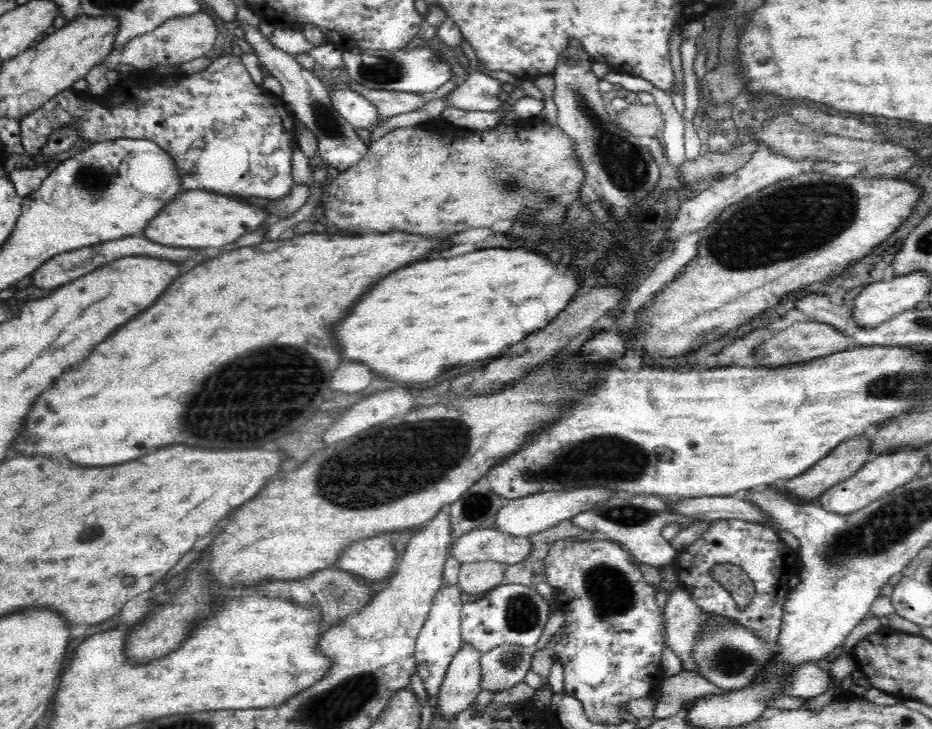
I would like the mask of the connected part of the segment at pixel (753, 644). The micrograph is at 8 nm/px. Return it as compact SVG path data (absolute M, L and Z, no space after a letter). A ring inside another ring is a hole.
M728 624L713 633L704 631L703 635L697 638L692 656L697 664L697 672L702 678L706 678L708 682L716 684L722 690L740 690L756 682L758 674L770 666L774 651L773 645L750 629L743 625Z

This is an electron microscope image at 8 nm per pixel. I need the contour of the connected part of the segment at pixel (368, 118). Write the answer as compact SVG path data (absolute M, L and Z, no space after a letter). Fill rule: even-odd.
M349 88L330 89L330 96L335 110L356 129L364 127L373 130L383 121L377 116L376 107L372 102Z

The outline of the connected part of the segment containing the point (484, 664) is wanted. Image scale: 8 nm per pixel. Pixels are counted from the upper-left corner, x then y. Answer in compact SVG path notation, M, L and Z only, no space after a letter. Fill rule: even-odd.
M502 644L481 654L481 690L499 693L524 682L534 652L536 645Z

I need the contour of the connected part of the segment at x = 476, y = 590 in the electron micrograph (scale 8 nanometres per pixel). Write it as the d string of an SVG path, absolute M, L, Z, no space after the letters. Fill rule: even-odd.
M496 561L464 563L457 584L466 594L482 594L500 586L505 565Z

